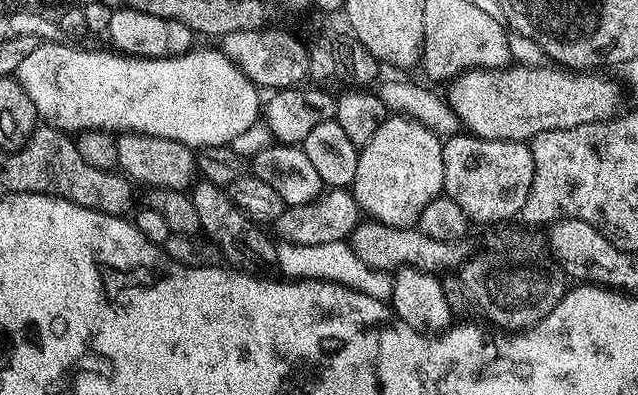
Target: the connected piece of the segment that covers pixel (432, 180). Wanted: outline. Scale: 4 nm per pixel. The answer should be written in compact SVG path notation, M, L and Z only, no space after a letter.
M390 116L370 136L364 146L359 147L358 172L354 172L354 180L350 192L355 196L361 211L371 221L390 224L394 228L416 226L422 216L422 208L430 204L430 200L441 197L444 189L444 173L442 172L441 135L426 127L416 118L409 116Z

